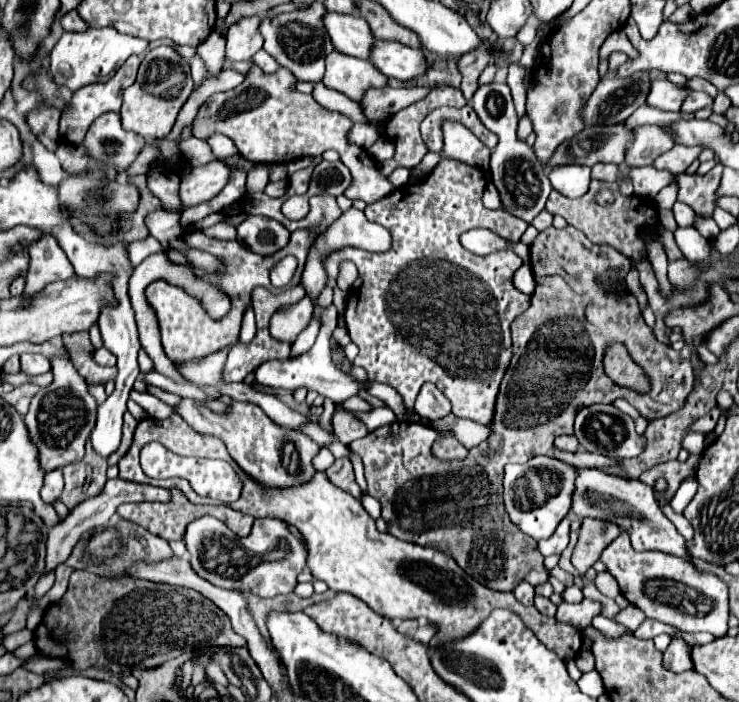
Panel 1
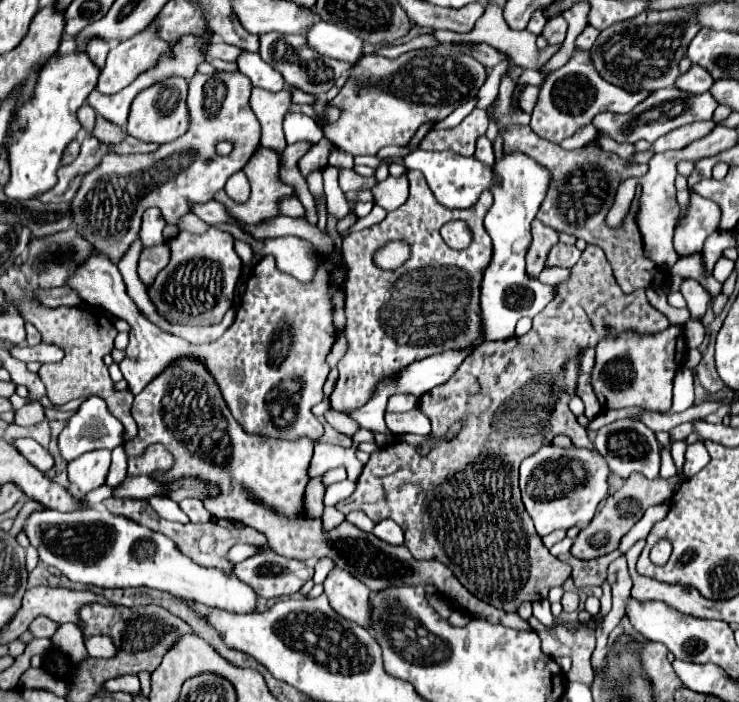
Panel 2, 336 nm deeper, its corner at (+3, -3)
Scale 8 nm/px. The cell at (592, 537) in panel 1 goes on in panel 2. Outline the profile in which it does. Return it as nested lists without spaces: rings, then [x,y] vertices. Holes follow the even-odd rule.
[[[632,473],[618,491],[614,491],[606,497],[602,507],[596,511],[594,519],[588,523],[588,527],[578,533],[578,537],[570,549],[572,555],[576,559],[588,561],[588,559],[596,559],[596,557],[612,553],[618,547],[622,535],[626,535],[632,529],[632,525],[642,519],[644,511],[652,505],[660,505],[662,501],[668,501],[674,495],[674,491],[678,489],[678,483],[682,483],[680,475],[668,477],[668,479],[662,479],[662,477],[646,479],[640,473]]]

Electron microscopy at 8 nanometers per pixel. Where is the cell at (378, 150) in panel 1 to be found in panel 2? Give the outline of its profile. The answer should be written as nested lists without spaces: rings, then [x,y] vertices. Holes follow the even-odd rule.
[[[416,149],[408,155],[402,157],[400,161],[402,167],[406,167],[408,171],[418,169],[426,175],[426,181],[434,193],[434,197],[438,199],[438,203],[442,203],[448,209],[466,209],[472,207],[472,203],[476,203],[476,197],[480,197],[480,191],[490,189],[492,185],[492,167],[484,167],[480,161],[476,161],[474,157],[462,157],[458,153],[452,151],[422,151]]]

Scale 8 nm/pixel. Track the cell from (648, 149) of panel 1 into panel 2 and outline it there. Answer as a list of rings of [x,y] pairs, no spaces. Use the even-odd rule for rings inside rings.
[[[696,121],[692,125],[678,127],[678,129],[670,131],[668,135],[662,135],[658,141],[654,141],[652,143],[652,151],[654,153],[662,153],[662,151],[668,151],[668,149],[682,149],[688,143],[692,143],[692,141],[702,139],[704,135],[708,135],[714,127],[716,127],[714,121],[700,121],[700,123]]]

